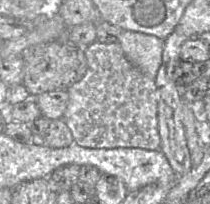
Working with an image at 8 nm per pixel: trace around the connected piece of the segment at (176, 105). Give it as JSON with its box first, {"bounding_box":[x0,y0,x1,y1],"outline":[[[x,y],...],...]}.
{"bounding_box":[155,31,192,177],"outline":[[[173,31],[163,45],[162,63],[157,73],[155,84],[158,90],[158,129],[161,139],[160,151],[166,156],[177,177],[186,175],[192,168],[191,156],[187,147],[185,129],[182,123],[183,104],[186,103],[173,80],[174,68],[180,59],[180,49],[188,38],[184,34]]]}

